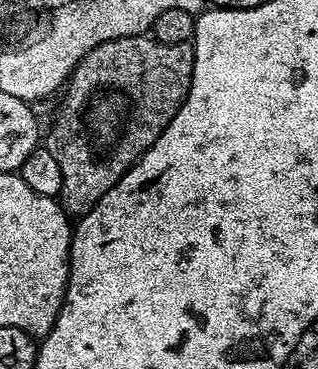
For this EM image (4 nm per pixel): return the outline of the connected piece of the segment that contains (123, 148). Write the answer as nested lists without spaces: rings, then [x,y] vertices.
[[[150,35],[112,39],[108,43],[100,43],[95,49],[88,51],[88,55],[84,55],[84,59],[80,59],[80,63],[74,68],[73,73],[67,77],[65,86],[57,98],[57,101],[59,100],[58,110],[54,113],[54,122],[50,125],[50,134],[47,137],[45,134],[44,137],[44,147],[48,151],[52,151],[56,155],[56,163],[60,163],[60,179],[62,180],[60,204],[71,218],[77,219],[83,213],[92,211],[92,207],[96,207],[98,200],[138,162],[138,158],[142,157],[154,146],[156,139],[160,139],[164,127],[168,127],[168,123],[174,118],[176,111],[181,107],[188,95],[193,70],[194,47],[190,41],[176,43],[175,45],[165,45],[159,41],[155,41],[153,36]]]

